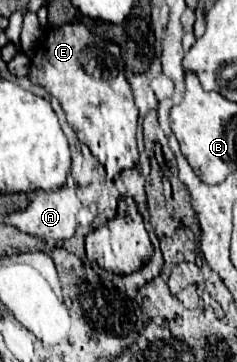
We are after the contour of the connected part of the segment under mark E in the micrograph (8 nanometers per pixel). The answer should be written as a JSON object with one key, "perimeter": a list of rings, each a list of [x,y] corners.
{"perimeter":[[[71,22],[45,34],[37,58],[43,88],[61,102],[79,142],[85,144],[111,174],[133,168],[139,160],[135,142],[137,106],[133,104],[131,86],[125,78],[119,46],[93,34],[81,22]]]}

